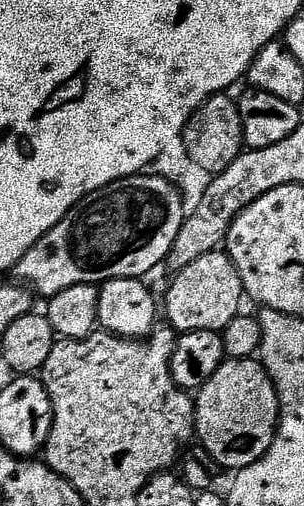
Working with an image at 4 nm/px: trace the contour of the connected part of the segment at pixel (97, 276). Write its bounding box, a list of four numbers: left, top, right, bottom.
[16,175,188,299]

